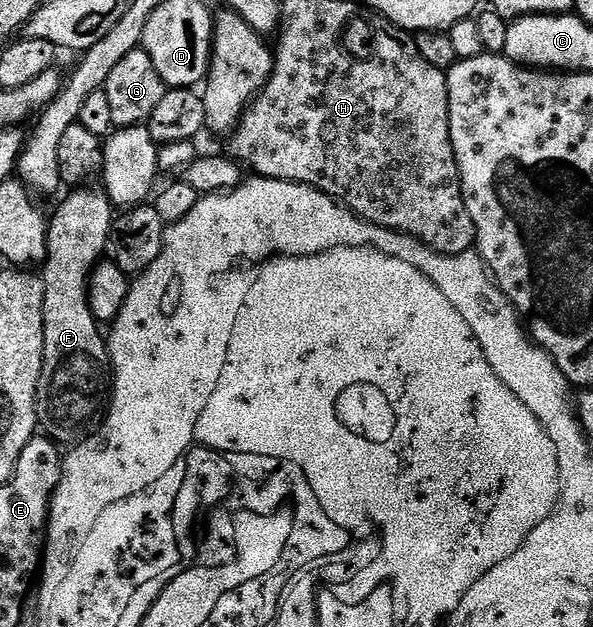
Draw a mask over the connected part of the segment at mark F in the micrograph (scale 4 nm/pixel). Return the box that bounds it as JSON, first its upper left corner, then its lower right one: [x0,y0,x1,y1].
[38,188,116,447]

